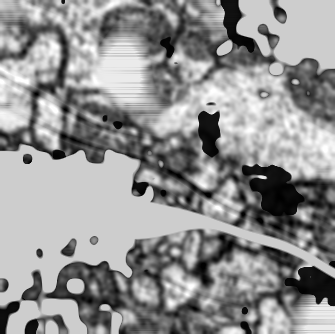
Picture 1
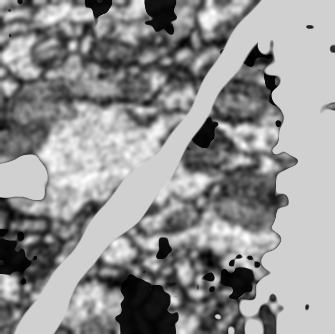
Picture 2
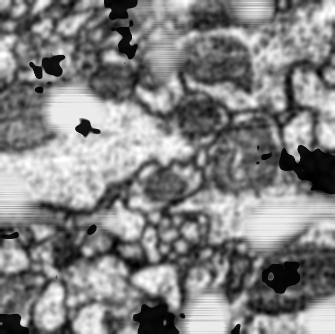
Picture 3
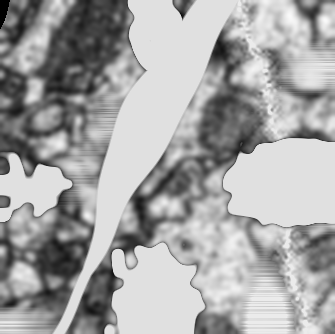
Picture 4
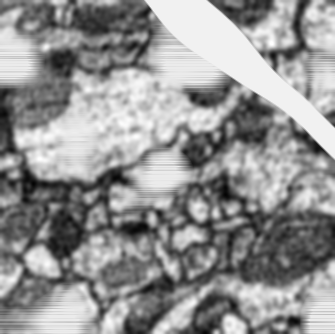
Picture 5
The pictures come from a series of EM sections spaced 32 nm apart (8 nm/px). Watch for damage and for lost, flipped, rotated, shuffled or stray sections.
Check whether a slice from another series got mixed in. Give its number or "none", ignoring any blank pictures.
none

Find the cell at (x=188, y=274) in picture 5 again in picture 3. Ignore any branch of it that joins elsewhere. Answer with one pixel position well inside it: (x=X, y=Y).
(x=195, y=284)

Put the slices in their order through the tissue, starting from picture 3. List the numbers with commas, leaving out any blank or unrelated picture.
3, 1, 4, 2, 5

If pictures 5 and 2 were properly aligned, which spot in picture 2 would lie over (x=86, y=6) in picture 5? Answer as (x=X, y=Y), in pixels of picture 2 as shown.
(x=103, y=41)

